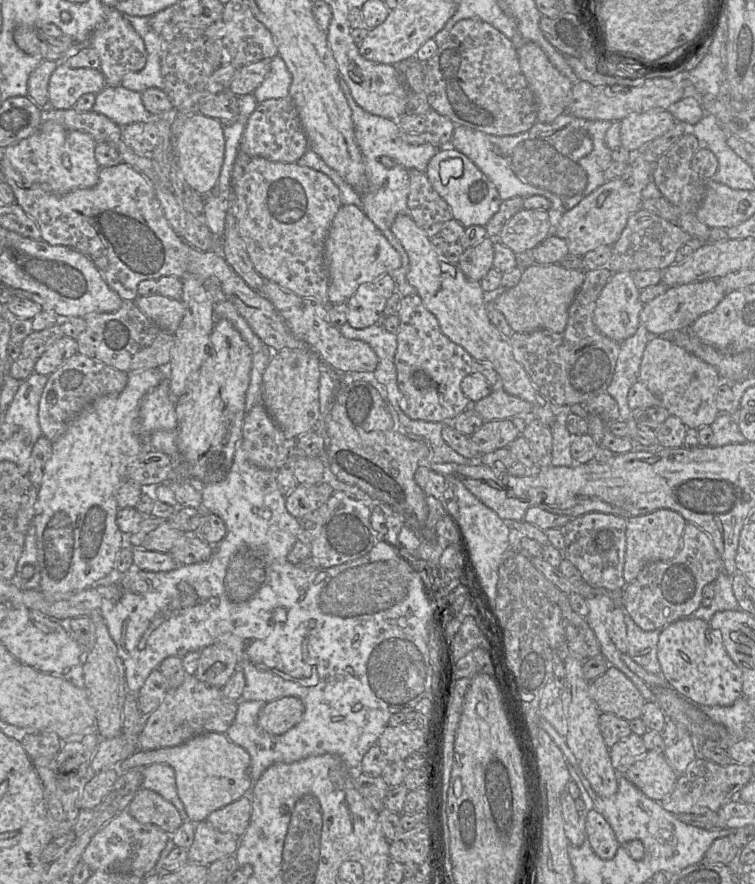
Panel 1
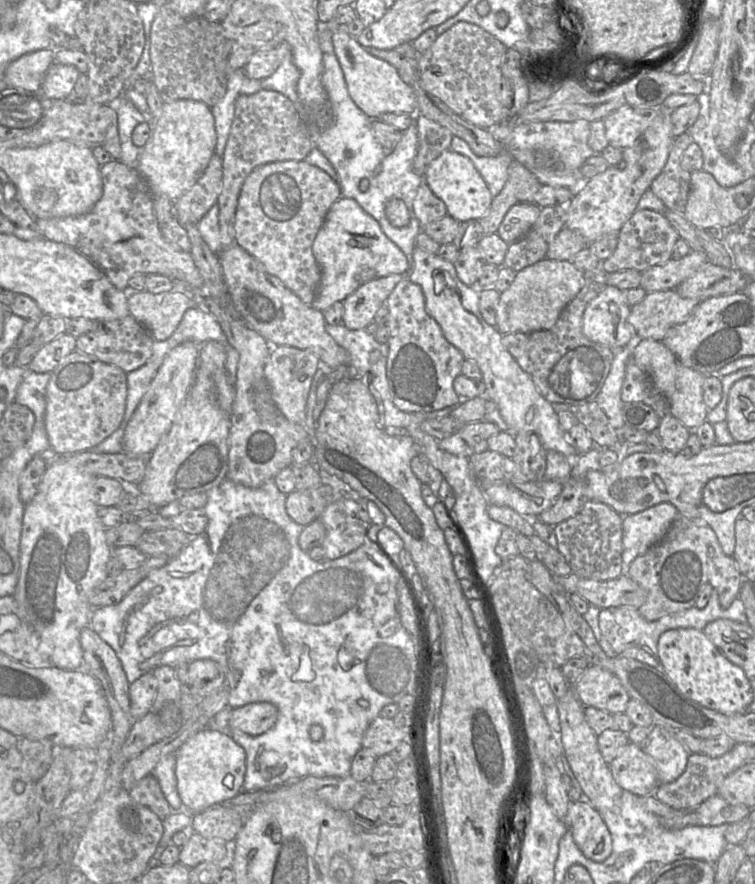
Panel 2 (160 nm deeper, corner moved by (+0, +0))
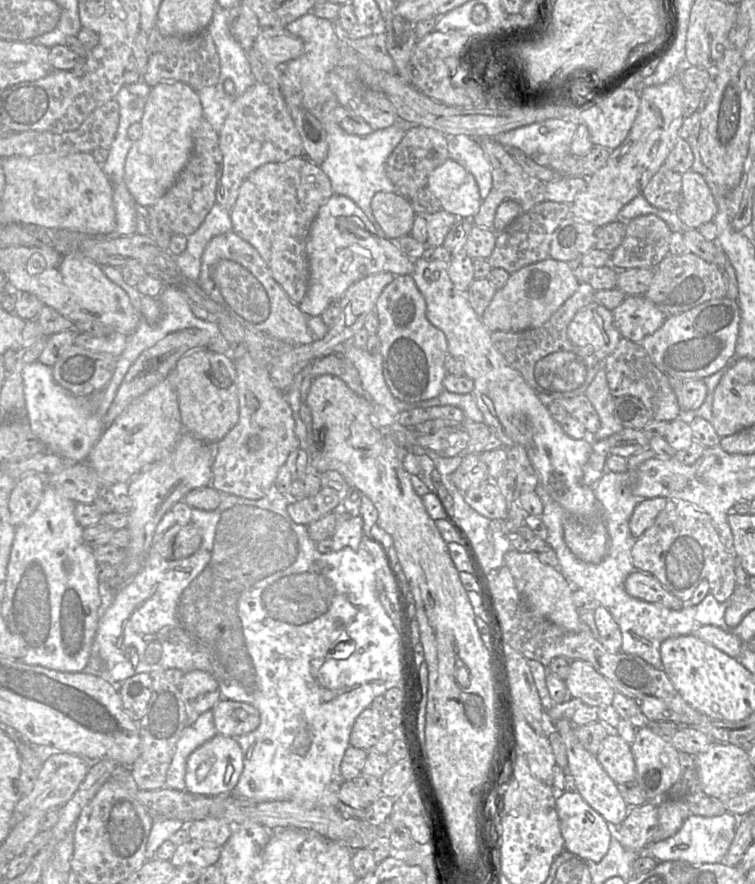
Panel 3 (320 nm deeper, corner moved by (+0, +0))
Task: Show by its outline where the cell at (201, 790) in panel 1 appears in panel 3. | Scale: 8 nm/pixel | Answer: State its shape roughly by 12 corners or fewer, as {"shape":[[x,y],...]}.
{"shape":[[217,734],[187,758],[185,791],[230,795],[243,771],[234,737]]}

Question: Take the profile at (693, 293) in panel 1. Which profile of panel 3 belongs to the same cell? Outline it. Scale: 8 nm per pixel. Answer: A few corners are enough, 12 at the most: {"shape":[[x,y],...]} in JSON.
{"shape":[[645,296],[613,310],[622,338],[641,343],[665,322]]}

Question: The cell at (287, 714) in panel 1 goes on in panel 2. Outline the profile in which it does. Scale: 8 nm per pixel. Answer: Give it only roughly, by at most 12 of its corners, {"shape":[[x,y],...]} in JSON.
{"shape":[[270,702],[233,708],[231,729],[257,736],[271,729],[278,709]]}

